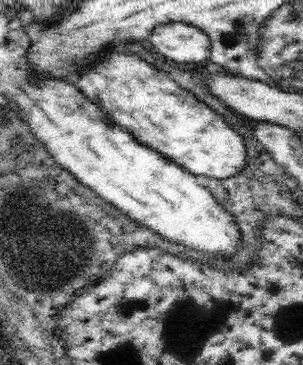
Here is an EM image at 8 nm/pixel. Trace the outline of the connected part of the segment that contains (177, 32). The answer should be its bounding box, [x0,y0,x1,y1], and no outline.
[148,20,210,63]

